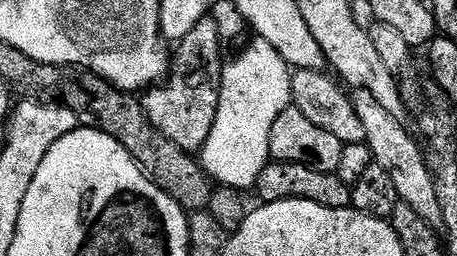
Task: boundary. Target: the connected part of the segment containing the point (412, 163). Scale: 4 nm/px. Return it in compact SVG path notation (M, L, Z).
M359 92L353 103L356 115L360 115L360 123L364 123L364 143L372 151L374 164L388 171L392 184L396 186L399 202L412 207L416 215L420 215L420 219L427 221L434 229L441 230L440 199L436 199L436 183L430 174L430 162L419 138L409 128L406 130L399 118L388 115L388 111L384 111L384 107L380 107L380 103L366 93Z

